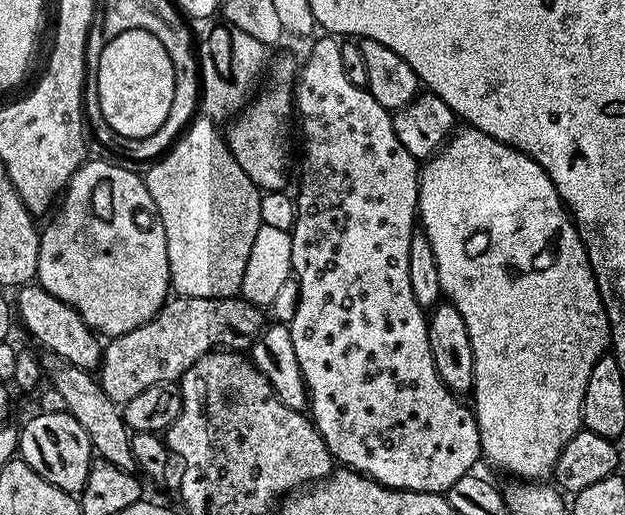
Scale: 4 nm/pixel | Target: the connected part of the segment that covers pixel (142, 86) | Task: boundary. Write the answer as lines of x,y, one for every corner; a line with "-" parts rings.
129,29
106,40
100,57
97,93
105,121
123,140
144,139
157,133
165,125
165,117
169,117
174,92
173,61
169,61
165,46
153,33

